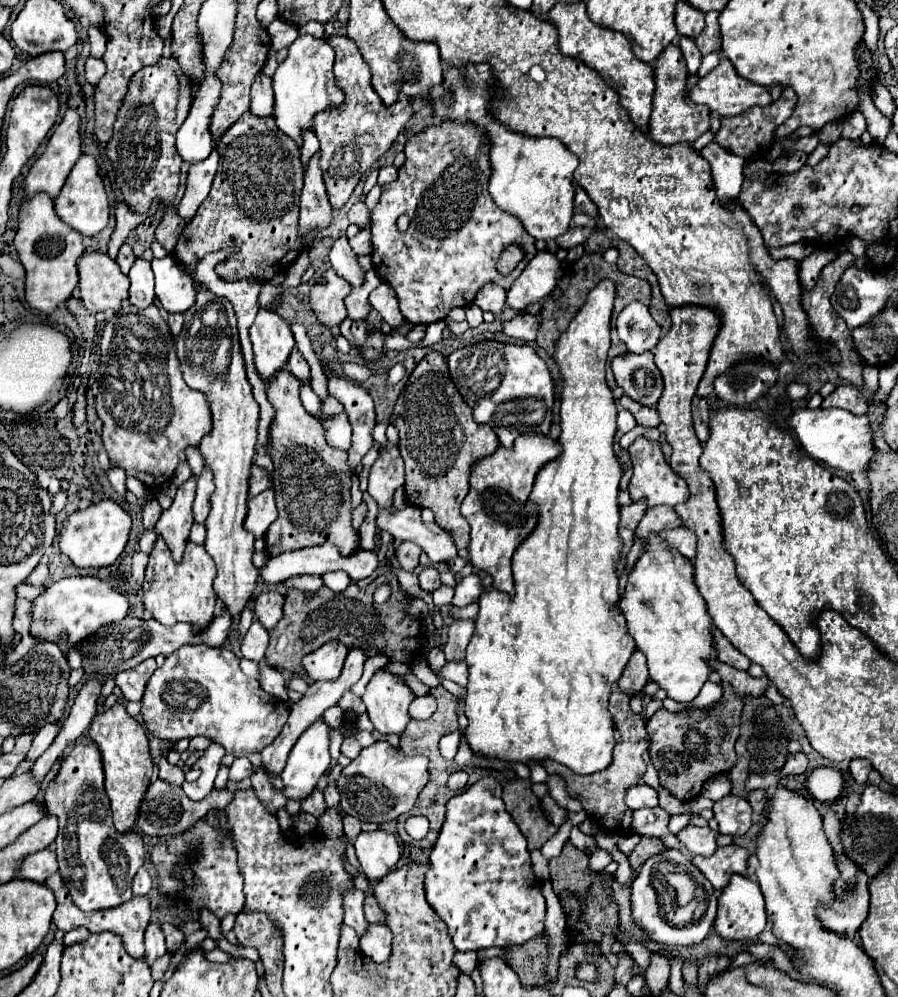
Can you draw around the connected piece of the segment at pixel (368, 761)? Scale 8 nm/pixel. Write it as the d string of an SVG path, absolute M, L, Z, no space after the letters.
M379 740L373 746L361 750L361 754L351 760L349 766L341 770L337 778L337 790L341 794L341 810L349 816L359 818L361 822L391 822L401 814L409 812L419 796L419 792L429 782L427 758L423 756L405 756L401 748L393 748L387 740Z

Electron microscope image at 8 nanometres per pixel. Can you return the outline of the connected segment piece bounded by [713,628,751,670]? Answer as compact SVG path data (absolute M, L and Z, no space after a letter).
M715 628L713 630L713 634L715 634L715 650L717 650L717 656L719 656L719 660L721 662L725 662L725 664L731 664L733 668L739 668L739 670L749 670L749 666L751 666L751 662L749 662L749 658L747 656L743 656L737 648L733 648L731 646L731 642Z

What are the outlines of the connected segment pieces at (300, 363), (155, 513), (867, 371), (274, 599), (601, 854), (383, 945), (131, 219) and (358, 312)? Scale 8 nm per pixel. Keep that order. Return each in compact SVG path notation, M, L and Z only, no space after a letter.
M293 348L291 358L289 358L289 372L301 380L301 382L311 382L311 372L309 372L309 364L305 362L305 358L301 356L301 352L297 348Z
M151 500L143 508L143 526L149 530L155 526L155 520L161 516L161 506L157 500Z
M866 365L863 369L862 376L864 383L871 394L874 394L878 388L878 367Z
M261 592L259 596L255 596L253 600L253 612L257 616L257 620L263 624L263 628L271 630L283 614L283 602L285 598L279 592Z
M604 849L594 852L589 858L589 870L595 872L601 872L612 861L612 857L609 852Z
M369 924L361 936L361 950L375 962L385 962L391 954L392 932L385 924Z
M159 198L153 200L151 208L149 208L145 214L137 214L137 212L133 212L133 210L129 210L129 206L125 206L125 204L121 204L121 202L115 202L117 226L115 226L115 230L113 230L113 234L111 234L111 240L109 240L109 244L107 244L107 254L115 260L117 250L119 250L119 246L127 240L129 232L135 230L139 224L143 224L147 218L155 216L157 210L159 210Z
M371 272L371 274L369 274L369 280L365 282L365 286L351 290L351 294L345 298L345 306L347 306L349 318L353 318L353 320L363 320L363 318L369 316L371 304L369 304L369 300L367 300L367 296L369 296L369 292L371 292L373 288L379 286L379 282L381 282L381 280Z

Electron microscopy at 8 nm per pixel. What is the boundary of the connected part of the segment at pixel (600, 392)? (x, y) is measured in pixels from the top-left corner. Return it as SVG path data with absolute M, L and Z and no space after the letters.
M601 280L587 296L587 302L583 308L577 312L573 322L569 324L567 332L561 334L557 346L555 346L555 362L561 372L563 380L563 392L561 392L561 436L559 442L563 446L563 454L555 460L551 460L543 470L537 474L531 500L539 506L539 524L531 532L531 536L517 548L513 554L513 578L515 578L515 596L509 596L499 590L485 590L479 596L479 606L481 612L475 620L475 632L471 636L471 642L466 648L465 662L469 666L469 684L467 684L467 696L465 699L464 712L469 720L465 728L465 742L475 754L483 754L485 758L501 760L501 762L539 762L543 764L547 758L555 760L569 770L573 770L579 776L595 774L605 770L611 764L611 752L615 746L613 738L613 718L607 710L607 700L609 694L617 688L617 680L629 662L631 654L635 652L635 642L631 642L631 636L627 634L625 628L625 618L619 614L619 594L617 594L617 562L619 562L619 550L621 550L621 540L617 534L617 524L619 524L619 506L617 506L617 494L619 494L619 480L621 480L621 466L615 458L613 452L613 438L617 432L617 406L613 402L613 394L607 388L605 382L605 364L607 364L607 350L611 346L609 340L609 324L611 324L611 308L615 300L615 284L611 280Z

